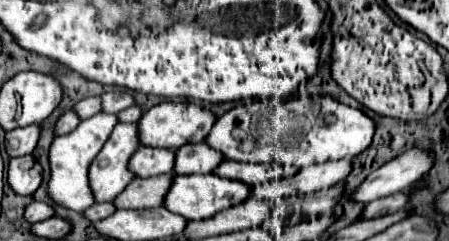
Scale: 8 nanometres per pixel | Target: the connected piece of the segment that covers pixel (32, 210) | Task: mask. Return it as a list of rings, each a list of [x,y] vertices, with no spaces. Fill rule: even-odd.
[[[31,202],[27,208],[25,208],[25,218],[29,220],[29,224],[35,224],[35,222],[41,222],[41,220],[47,220],[53,216],[53,208],[45,202]]]

